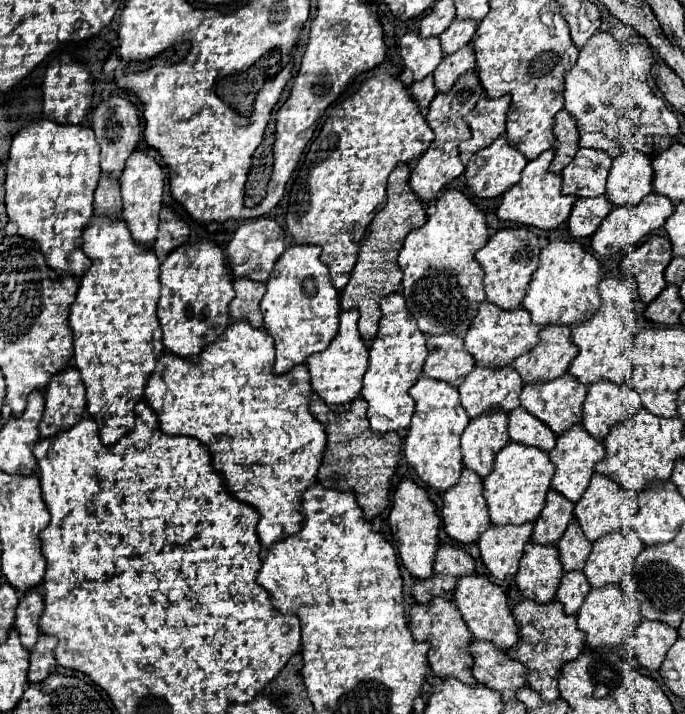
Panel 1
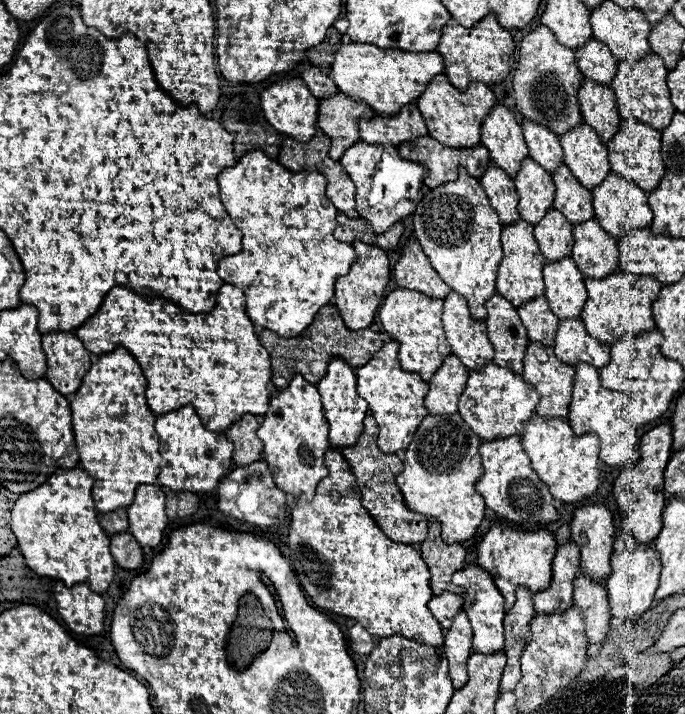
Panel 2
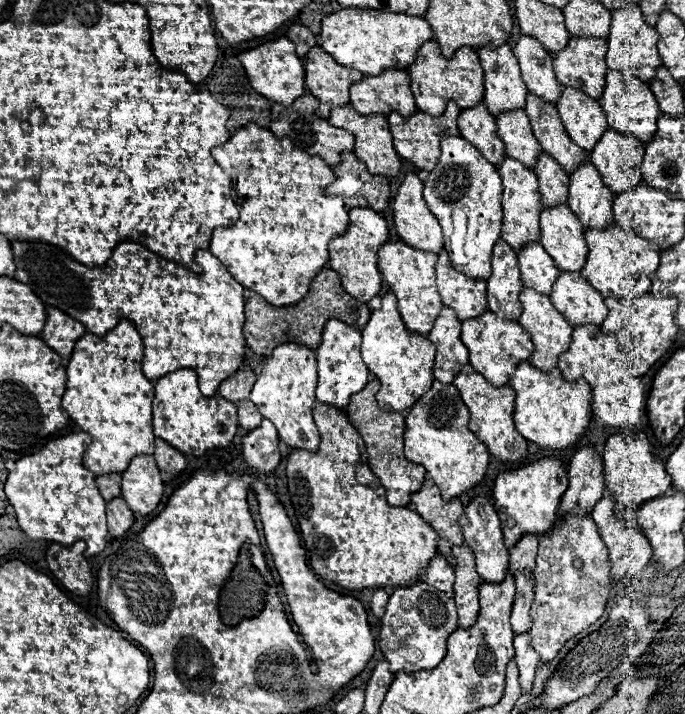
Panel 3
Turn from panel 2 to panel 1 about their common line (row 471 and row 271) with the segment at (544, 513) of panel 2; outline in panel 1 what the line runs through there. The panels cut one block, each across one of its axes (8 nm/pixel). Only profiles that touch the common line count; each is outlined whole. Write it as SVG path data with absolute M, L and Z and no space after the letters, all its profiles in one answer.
M524 226L498 230L484 244L484 248L480 248L476 252L476 260L484 268L486 298L490 302L498 304L500 308L506 308L506 310L518 308L522 304L530 276L532 276L534 268L538 266L538 252L540 252L540 242L538 242L538 236L532 230L528 230Z

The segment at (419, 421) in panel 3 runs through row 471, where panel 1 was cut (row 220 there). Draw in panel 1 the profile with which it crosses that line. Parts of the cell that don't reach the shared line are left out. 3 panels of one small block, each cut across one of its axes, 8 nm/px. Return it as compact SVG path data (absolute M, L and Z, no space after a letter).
M446 188L440 194L440 198L436 200L436 208L428 216L426 224L412 230L404 238L404 246L402 246L400 256L398 256L398 266L404 272L404 278L402 278L404 298L406 298L406 306L410 308L412 316L418 320L418 328L422 332L428 332L428 334L438 334L438 332L466 334L466 328L470 326L470 322L478 310L476 304L480 304L486 298L484 286L482 286L484 270L474 258L476 250L482 248L482 244L486 240L488 240L488 226L486 226L484 212L456 188Z

